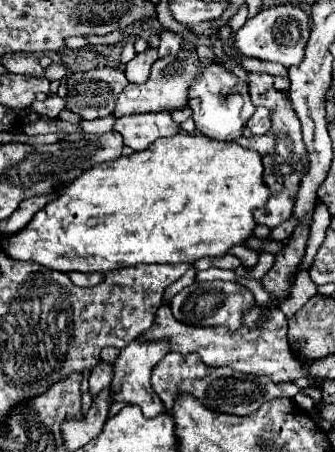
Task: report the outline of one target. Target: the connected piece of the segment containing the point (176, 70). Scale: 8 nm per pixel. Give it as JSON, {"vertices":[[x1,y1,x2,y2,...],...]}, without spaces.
{"vertices":[[179,50,177,56,167,56,163,60,157,60,151,68,149,80,145,84,127,84,125,90,117,98,115,116,129,116,129,114,141,114,141,112,173,112,177,108,183,108,187,104,187,88,191,82,207,68,209,64,201,66,197,64,197,52]]}

